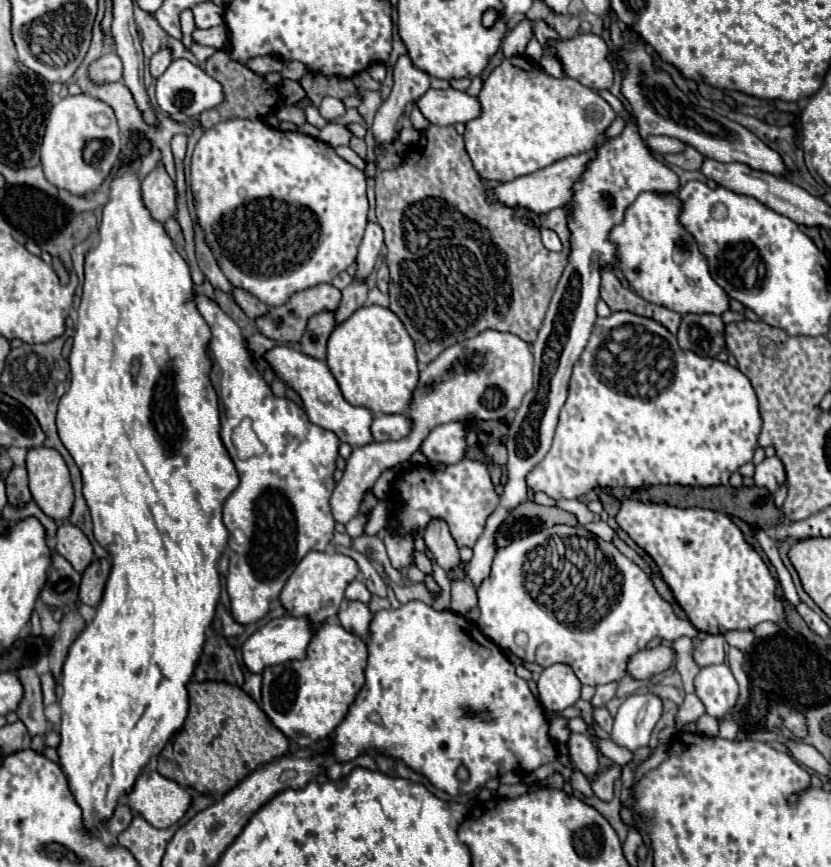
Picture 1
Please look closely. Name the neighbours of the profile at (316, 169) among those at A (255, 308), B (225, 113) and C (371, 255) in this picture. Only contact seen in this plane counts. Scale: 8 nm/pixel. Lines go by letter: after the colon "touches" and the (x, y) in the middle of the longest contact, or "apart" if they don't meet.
A: touches (251, 294)
B: touches (230, 119)
C: touches (360, 243)

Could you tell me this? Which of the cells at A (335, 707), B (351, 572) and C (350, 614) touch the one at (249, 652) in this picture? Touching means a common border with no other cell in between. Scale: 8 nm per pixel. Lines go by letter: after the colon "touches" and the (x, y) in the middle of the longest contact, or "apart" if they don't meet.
A: touches (295, 658)
B: touches (302, 617)
C: apart

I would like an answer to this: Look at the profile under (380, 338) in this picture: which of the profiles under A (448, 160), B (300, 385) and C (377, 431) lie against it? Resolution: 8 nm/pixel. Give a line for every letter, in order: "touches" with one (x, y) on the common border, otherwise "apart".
A: touches (406, 332)
B: touches (342, 393)
C: touches (388, 413)

